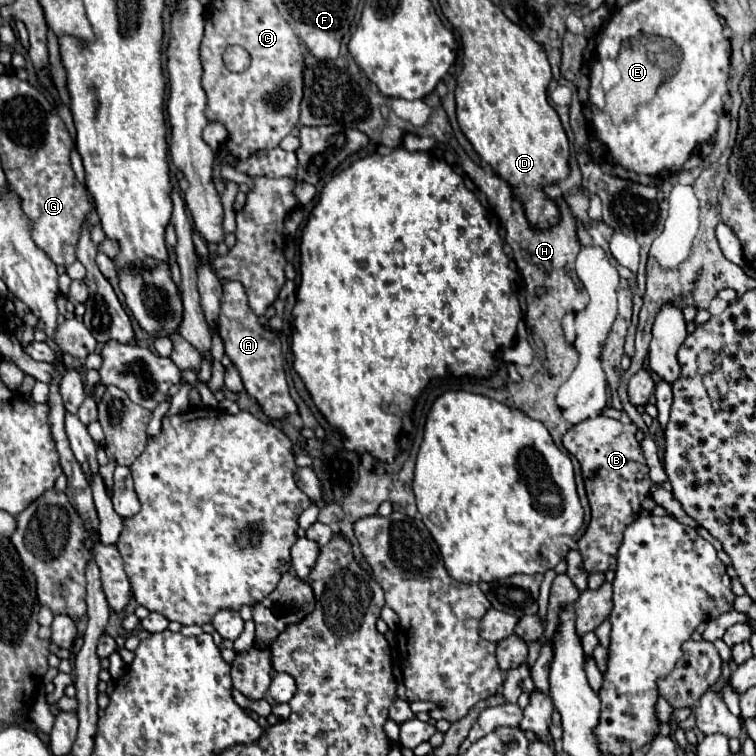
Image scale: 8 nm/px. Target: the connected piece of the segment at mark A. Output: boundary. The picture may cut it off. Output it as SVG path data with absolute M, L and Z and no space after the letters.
M228 281L224 285L224 295L222 295L222 305L220 305L220 337L226 347L226 355L232 359L234 367L238 369L244 389L250 397L258 401L262 411L270 419L286 419L292 413L298 413L296 403L290 397L288 383L286 383L286 373L284 373L284 361L282 361L282 351L280 351L280 339L278 333L270 331L262 323L258 323L258 315L252 313L248 307L248 297L244 291L244 285L238 281Z

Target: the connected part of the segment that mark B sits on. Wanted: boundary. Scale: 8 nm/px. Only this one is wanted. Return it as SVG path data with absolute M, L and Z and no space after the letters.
M600 415L572 425L562 439L564 447L580 461L592 509L592 523L578 541L584 569L588 573L616 569L616 553L622 543L622 533L638 517L638 511L642 509L640 505L652 487L636 431L638 427L634 423L622 423Z

